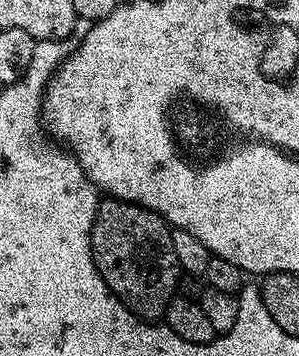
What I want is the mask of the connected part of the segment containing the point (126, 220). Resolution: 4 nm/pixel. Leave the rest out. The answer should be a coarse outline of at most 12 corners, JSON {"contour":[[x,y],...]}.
{"contour":[[102,198],[90,249],[134,315],[158,322],[178,291],[170,225]]}

